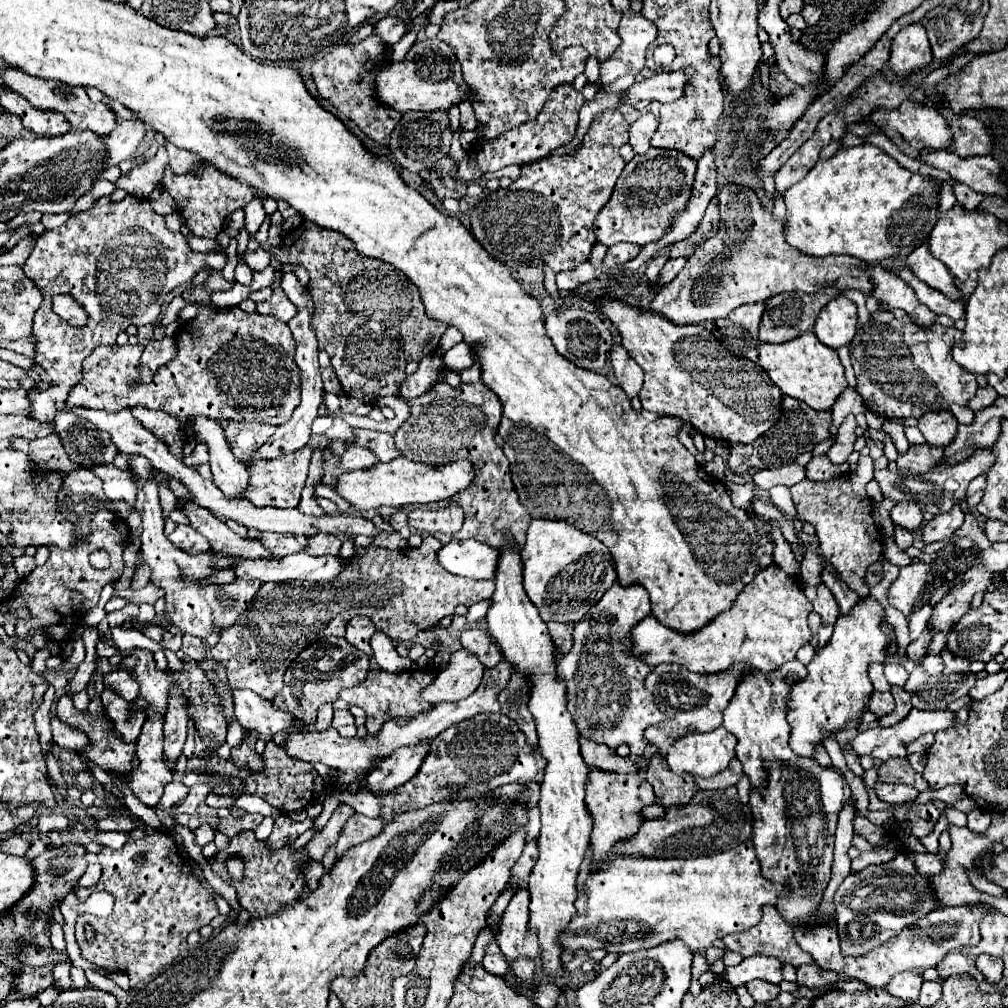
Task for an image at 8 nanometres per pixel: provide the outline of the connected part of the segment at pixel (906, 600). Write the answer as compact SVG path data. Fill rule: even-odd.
M914 562L906 568L900 568L900 576L890 586L888 602L898 608L906 618L912 616L916 604L926 602L928 596L924 596L924 584L930 584L934 580L934 574L930 570L932 568L928 568L928 564Z

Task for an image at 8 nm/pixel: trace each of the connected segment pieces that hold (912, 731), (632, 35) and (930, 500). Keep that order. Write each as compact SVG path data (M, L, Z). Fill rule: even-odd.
M912 708L910 714L902 722L898 722L898 724L894 724L890 728L870 726L864 732L860 732L858 736L854 736L852 740L848 740L848 744L850 744L852 752L854 752L854 756L858 756L858 758L862 758L862 756L868 754L872 758L878 758L878 760L884 760L886 762L890 758L906 758L908 756L906 748L908 748L910 742L918 740L920 736L924 736L928 732L938 732L938 730L944 730L944 728L950 728L950 726L954 726L954 712L950 712L950 710L924 712L924 710Z
M626 10L618 34L622 38L622 46L610 60L602 62L600 66L600 82L604 86L626 74L640 74L640 70L646 66L646 48L656 40L658 28L640 12Z
M976 448L976 452L972 452L960 464L942 468L938 472L930 470L926 474L918 474L918 472L908 472L906 468L896 468L896 470L886 468L886 470L876 470L874 480L878 482L884 498L890 498L894 502L904 502L904 500L916 502L922 512L930 512L936 516L936 514L948 512L956 502L960 502L966 496L966 488L970 480L984 474L994 464L994 460L996 460L996 454L992 452L992 448Z

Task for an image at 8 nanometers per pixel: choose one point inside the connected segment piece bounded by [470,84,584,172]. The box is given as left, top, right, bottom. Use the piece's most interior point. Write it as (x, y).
(555, 126)

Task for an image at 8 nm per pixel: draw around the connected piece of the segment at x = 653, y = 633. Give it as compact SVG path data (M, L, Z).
M772 566L760 570L756 578L740 592L734 606L728 612L716 616L708 626L694 634L680 634L662 626L654 616L646 616L632 628L634 654L650 666L680 664L690 672L714 674L734 666L734 662L746 662L760 672L772 672L784 662L794 660L796 652L810 644L812 630L808 628L808 614L812 604L804 596L800 582L788 576L782 568Z

